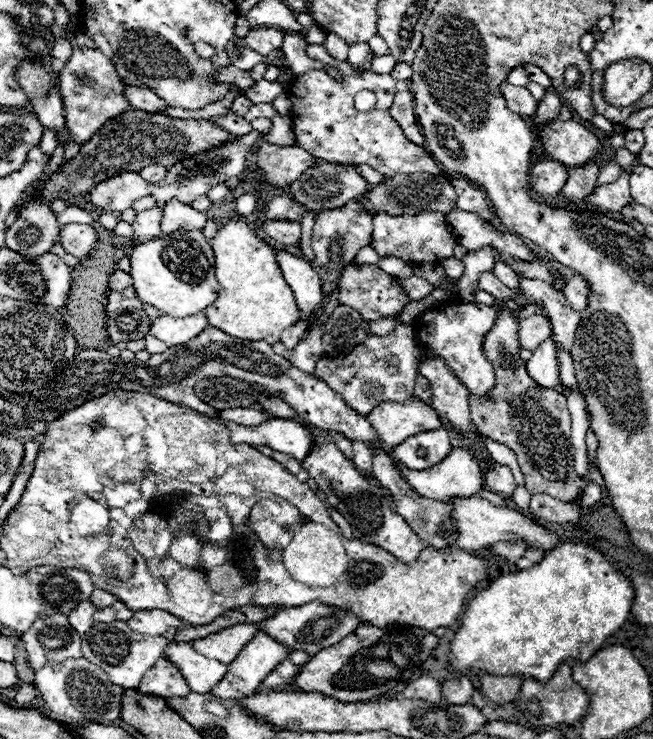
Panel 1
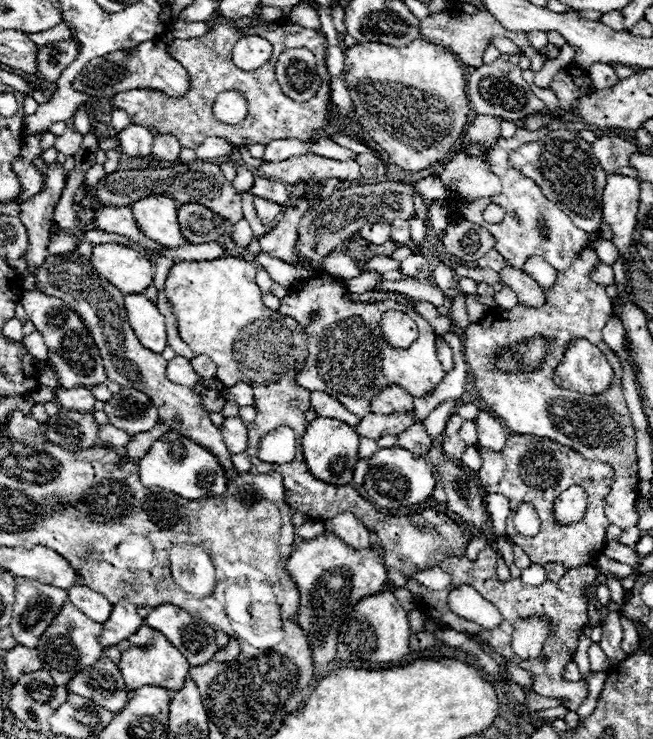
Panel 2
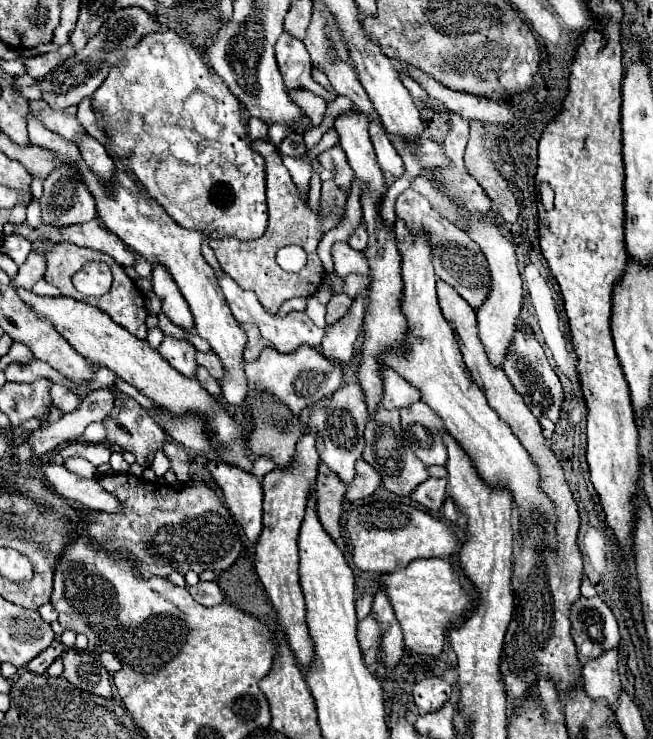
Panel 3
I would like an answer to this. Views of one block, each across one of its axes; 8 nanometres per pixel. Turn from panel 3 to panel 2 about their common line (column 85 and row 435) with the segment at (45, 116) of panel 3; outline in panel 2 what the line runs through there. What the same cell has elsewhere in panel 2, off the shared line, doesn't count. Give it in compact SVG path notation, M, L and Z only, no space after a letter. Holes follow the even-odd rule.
M122 388L118 394L114 394L112 400L106 402L104 412L108 422L124 430L128 436L148 432L158 424L158 412L148 396L132 388Z

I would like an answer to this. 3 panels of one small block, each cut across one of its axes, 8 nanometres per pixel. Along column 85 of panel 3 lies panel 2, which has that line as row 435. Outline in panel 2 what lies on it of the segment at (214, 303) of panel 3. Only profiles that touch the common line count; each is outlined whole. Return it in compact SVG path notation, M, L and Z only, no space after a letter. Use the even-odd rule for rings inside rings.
M164 434L146 456L138 462L140 468L140 482L142 486L160 486L166 488L186 500L200 500L200 498L214 498L226 490L226 478L218 460L202 446L194 444L190 438L180 434Z

